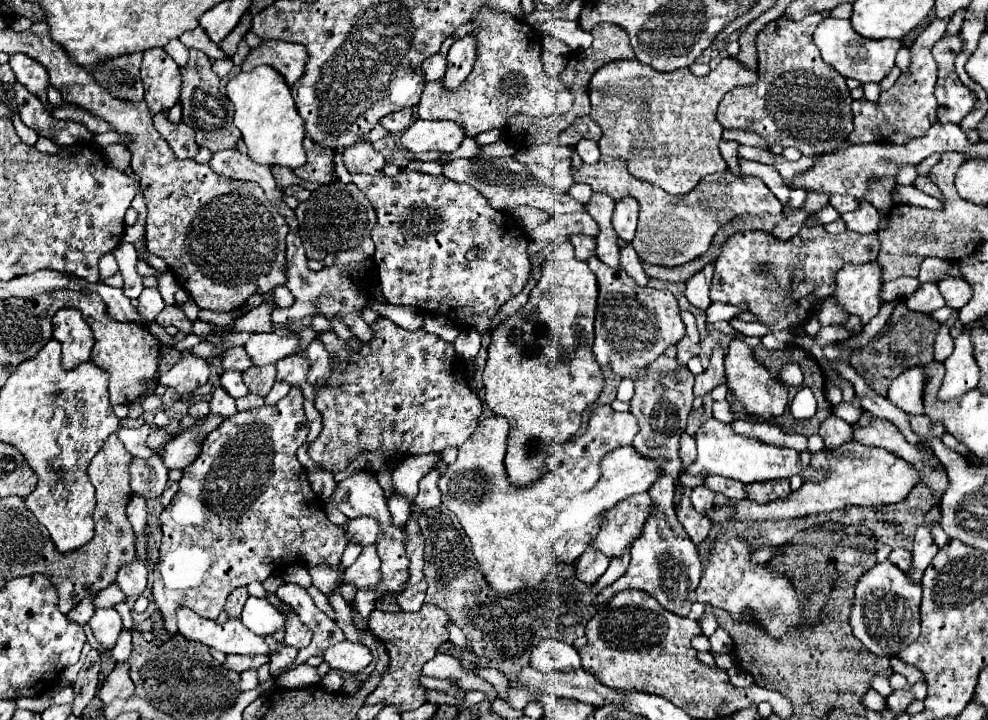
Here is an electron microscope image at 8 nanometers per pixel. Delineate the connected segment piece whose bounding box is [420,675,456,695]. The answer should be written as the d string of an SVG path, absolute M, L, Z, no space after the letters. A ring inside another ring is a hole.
M422 675L422 677L420 677L420 683L422 683L422 685L424 685L428 690L447 691L453 695L456 693L456 687L450 686L450 682L448 680L435 679Z

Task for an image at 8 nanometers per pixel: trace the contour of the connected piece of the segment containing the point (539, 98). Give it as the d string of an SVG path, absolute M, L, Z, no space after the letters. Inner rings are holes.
M484 5L474 17L472 37L476 39L478 57L472 73L460 87L460 91L444 91L440 81L426 83L422 91L422 99L418 103L420 119L450 119L464 127L468 137L480 135L490 129L502 129L504 123L516 115L562 115L572 107L568 99L568 91L564 85L558 85L542 67L540 51L542 39L540 33L528 23L494 11Z

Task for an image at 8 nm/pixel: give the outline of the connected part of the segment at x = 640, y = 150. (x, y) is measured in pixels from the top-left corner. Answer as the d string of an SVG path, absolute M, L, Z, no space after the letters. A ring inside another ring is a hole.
M732 57L722 59L722 65L710 71L710 75L706 77L696 77L690 73L690 69L660 73L648 65L640 65L636 59L610 61L592 75L588 89L592 101L590 117L602 129L602 137L598 141L600 151L602 155L612 155L612 157L616 155L626 159L628 171L636 179L662 187L672 195L684 195L692 191L704 175L726 169L726 161L718 151L722 133L720 133L720 125L716 123L716 109L728 91L736 87L748 87L756 83L756 79L760 77L754 69L744 67L738 59Z

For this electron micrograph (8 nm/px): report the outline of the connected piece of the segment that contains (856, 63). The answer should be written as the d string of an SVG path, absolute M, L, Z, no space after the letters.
M826 17L814 31L814 43L822 53L822 59L832 65L840 75L852 77L860 83L880 83L888 71L894 67L894 57L902 43L898 39L886 39L886 41L870 41L862 35L858 35L848 19L836 19Z

